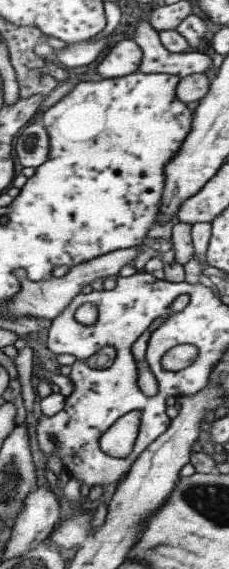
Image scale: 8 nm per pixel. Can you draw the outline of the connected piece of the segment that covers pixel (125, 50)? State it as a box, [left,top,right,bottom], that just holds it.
[96,39,142,79]

